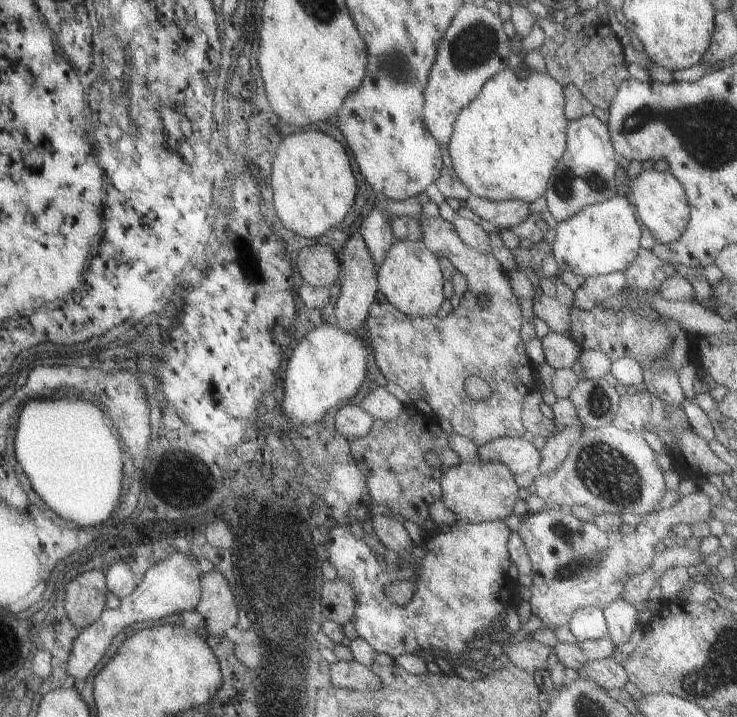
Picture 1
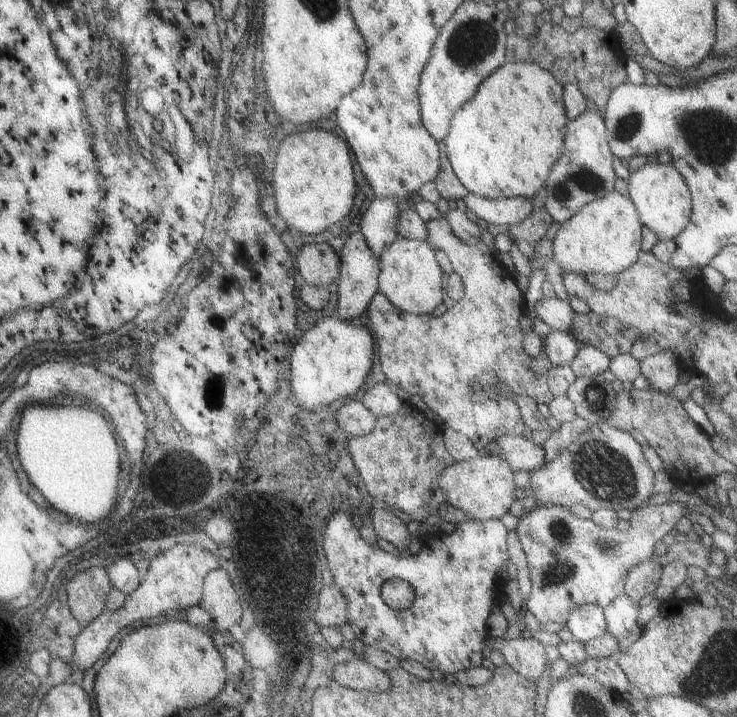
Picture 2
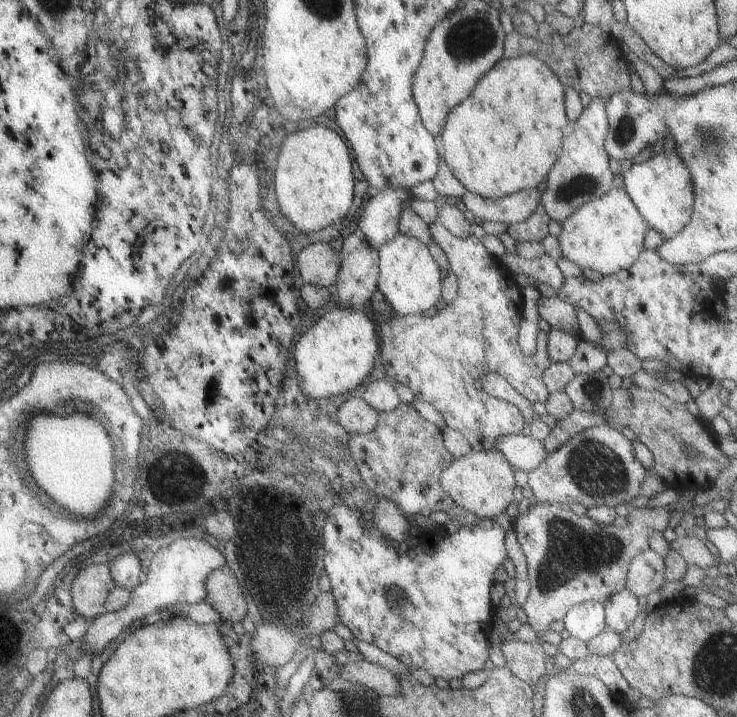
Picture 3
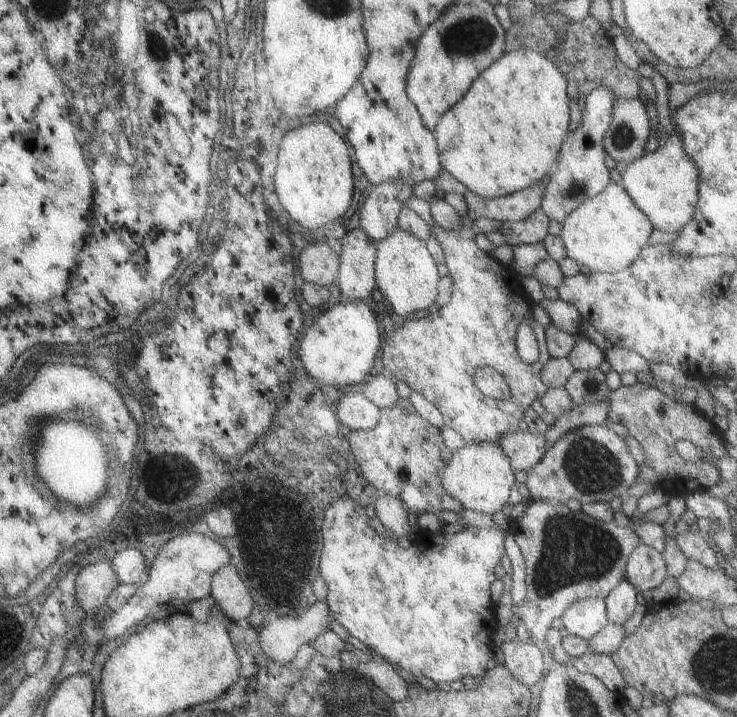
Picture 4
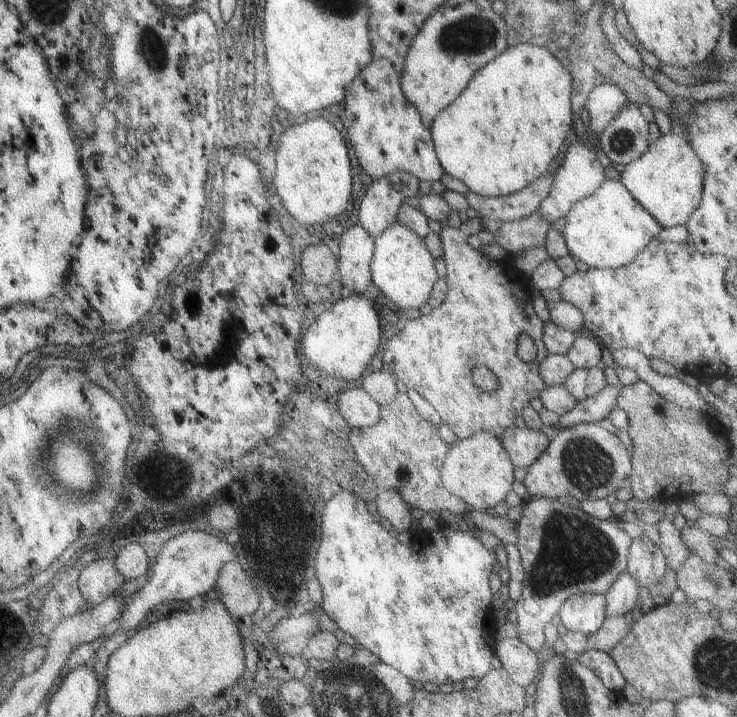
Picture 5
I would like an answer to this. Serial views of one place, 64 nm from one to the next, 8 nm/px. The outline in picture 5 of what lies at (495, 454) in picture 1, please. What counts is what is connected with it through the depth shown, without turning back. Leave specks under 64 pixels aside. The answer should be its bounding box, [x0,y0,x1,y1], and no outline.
[498,427,549,468]

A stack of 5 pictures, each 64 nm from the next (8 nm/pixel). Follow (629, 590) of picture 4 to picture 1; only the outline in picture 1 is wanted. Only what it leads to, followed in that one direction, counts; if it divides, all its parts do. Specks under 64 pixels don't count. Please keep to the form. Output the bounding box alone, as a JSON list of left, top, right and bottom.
[602,599,637,646]

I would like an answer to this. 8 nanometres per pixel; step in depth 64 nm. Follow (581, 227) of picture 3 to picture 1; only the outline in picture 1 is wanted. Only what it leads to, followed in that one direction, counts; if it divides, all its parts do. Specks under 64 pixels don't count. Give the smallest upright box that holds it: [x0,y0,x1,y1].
[550,196,640,276]

